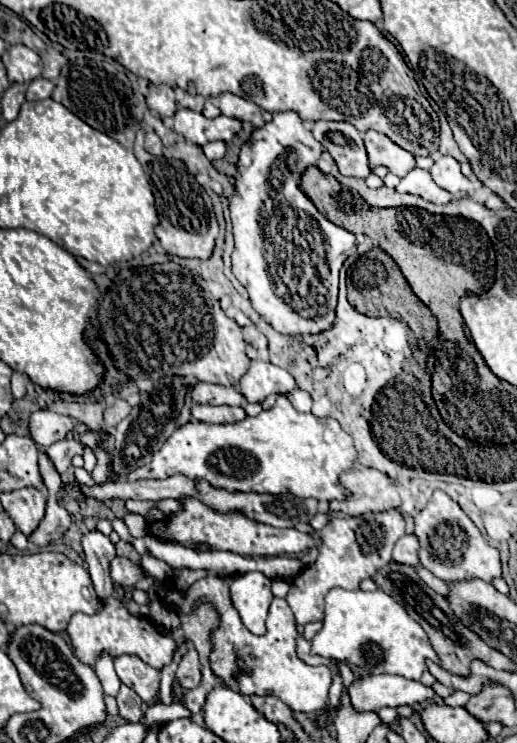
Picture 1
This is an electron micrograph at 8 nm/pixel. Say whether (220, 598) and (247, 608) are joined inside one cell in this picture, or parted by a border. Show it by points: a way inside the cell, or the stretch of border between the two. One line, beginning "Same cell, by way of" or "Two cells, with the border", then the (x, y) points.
Two cells, with the border (229, 579), (232, 604), (238, 611), (242, 624), (253, 635), (264, 635), (266, 633), (265, 623), (272, 600), (275, 597)

